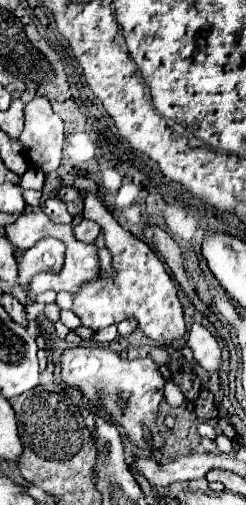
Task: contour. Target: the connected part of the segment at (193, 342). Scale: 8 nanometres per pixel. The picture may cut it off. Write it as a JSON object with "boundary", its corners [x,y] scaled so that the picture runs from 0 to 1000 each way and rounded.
{"boundary":[[[789,638],[764,653],[764,685],[789,697],[789,713],[846,737],[886,737],[902,725],[902,693],[878,669],[821,642]]]}

